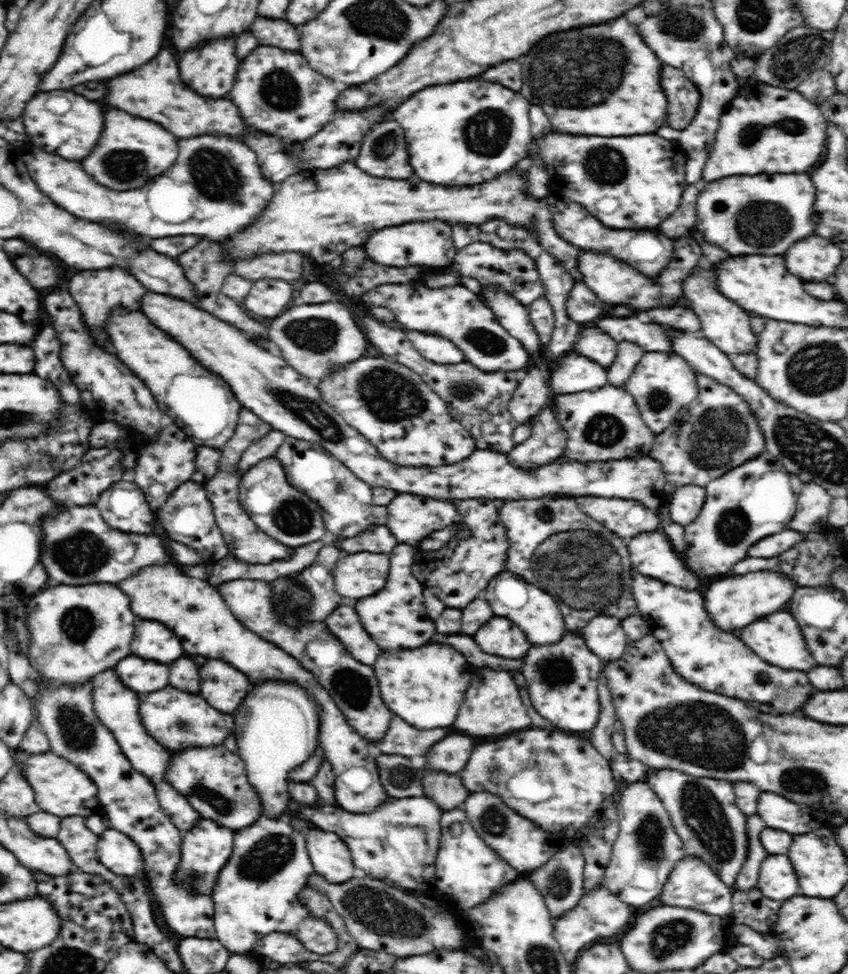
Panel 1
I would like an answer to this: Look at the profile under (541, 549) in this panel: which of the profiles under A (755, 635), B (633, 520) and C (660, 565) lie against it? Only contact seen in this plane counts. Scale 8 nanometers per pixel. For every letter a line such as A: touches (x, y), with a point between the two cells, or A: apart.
A: apart
B: touches (598, 521)
C: touches (629, 555)

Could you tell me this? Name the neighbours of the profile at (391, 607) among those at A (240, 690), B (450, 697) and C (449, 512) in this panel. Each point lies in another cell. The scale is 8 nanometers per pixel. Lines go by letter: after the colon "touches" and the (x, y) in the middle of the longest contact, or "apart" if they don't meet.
A: apart
B: touches (408, 649)
C: touches (408, 544)

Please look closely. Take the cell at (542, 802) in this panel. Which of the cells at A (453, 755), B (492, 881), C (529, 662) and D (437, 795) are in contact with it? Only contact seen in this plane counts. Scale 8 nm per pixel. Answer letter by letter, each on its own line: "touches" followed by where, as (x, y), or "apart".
A: touches (468, 757)
B: apart
C: touches (556, 729)
D: touches (463, 784)

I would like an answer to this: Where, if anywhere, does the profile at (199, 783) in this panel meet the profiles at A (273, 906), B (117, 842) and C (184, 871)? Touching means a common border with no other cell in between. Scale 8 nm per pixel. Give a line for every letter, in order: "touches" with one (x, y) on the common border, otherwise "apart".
A: touches (247, 826)
B: apart
C: touches (218, 823)

